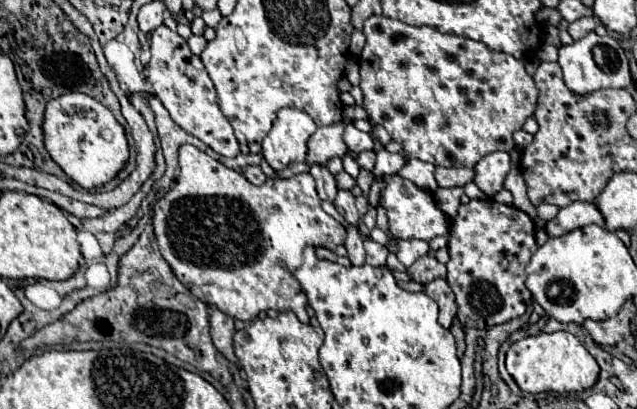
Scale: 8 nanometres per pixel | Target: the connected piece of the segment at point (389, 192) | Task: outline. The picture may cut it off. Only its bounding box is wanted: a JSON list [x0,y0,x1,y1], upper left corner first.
[379,175,449,241]

